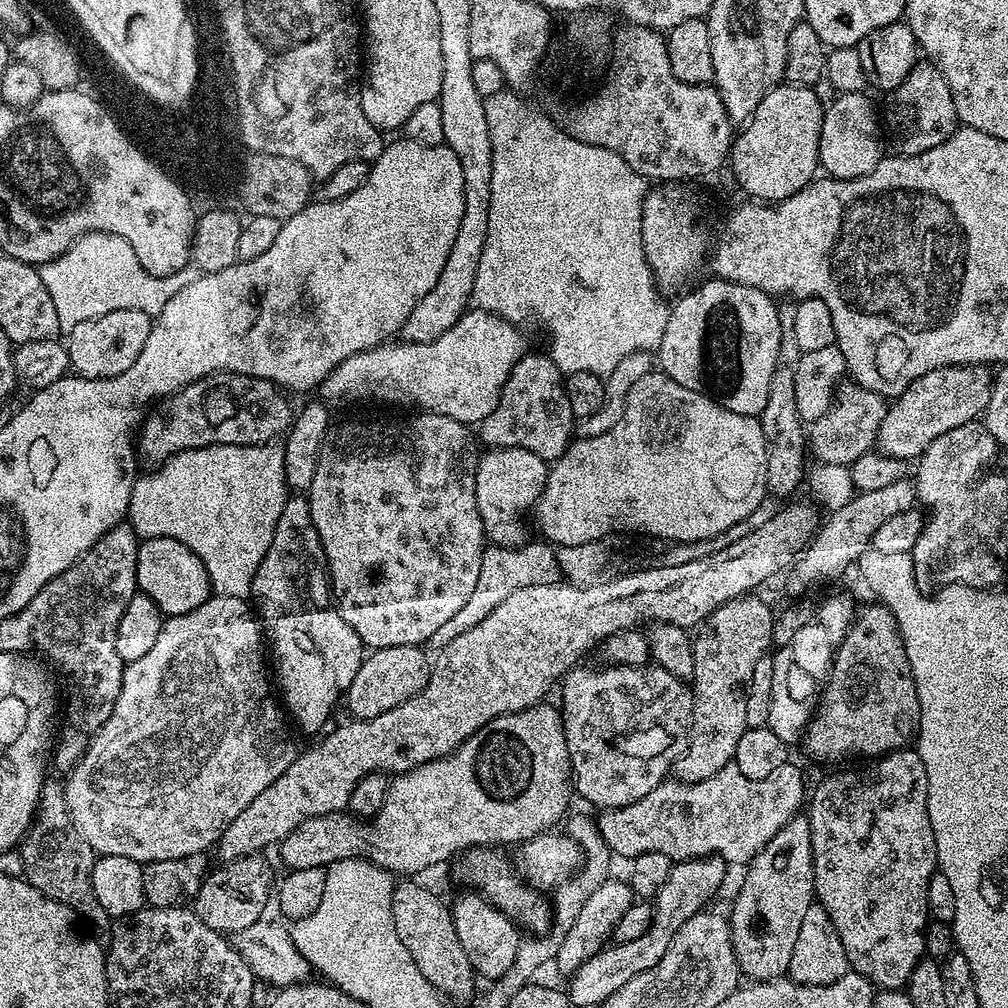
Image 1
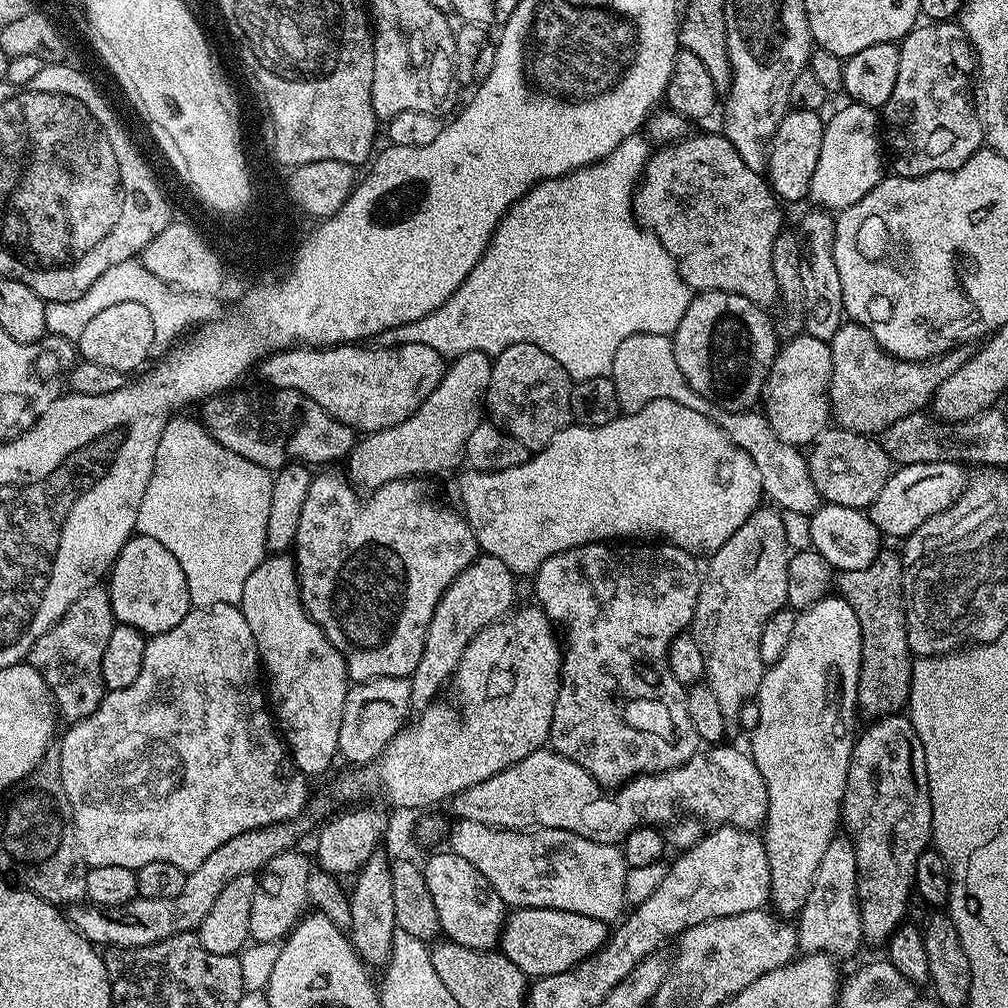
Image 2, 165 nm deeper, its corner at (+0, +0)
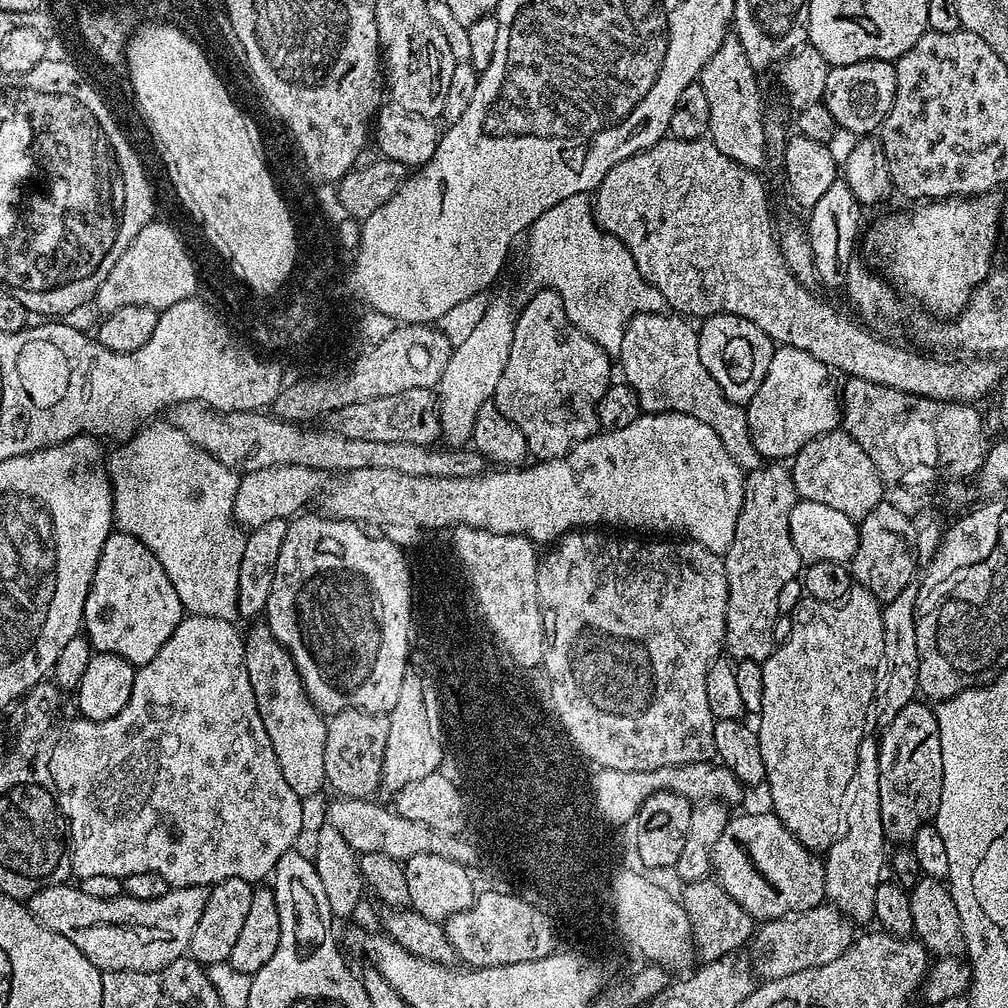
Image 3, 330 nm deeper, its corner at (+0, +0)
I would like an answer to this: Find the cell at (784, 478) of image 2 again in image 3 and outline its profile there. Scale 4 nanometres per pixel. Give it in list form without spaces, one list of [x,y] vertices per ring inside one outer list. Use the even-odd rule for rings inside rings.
[[[667,311],[637,312],[635,318],[626,326],[626,334],[622,338],[622,350],[618,357],[619,371],[620,368],[624,371],[623,383],[629,384],[634,394],[638,394],[638,402],[644,412],[690,414],[690,418],[698,418],[698,422],[706,422],[706,426],[710,426],[710,430],[718,434],[722,446],[726,446],[726,454],[734,458],[734,462],[741,470],[759,468],[762,457],[748,436],[745,409],[739,404],[730,402],[730,398],[722,394],[718,382],[710,378],[710,370],[706,370],[706,366],[702,366],[702,358],[698,358],[697,329],[691,328],[688,324],[691,323],[685,317],[669,314]]]

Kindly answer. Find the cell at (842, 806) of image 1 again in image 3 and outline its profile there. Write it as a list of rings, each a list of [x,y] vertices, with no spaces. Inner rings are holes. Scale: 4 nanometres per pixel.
[[[915,699],[902,706],[902,710],[894,714],[894,722],[890,722],[890,726],[878,736],[878,798],[882,802],[884,839],[888,842],[911,842],[921,826],[935,821],[938,802],[942,798],[942,746],[936,713],[927,703],[920,703],[919,699]]]

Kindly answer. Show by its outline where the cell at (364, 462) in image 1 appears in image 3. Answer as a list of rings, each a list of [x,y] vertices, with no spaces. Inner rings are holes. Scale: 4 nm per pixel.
[[[319,514],[320,516],[304,515],[297,515],[289,523],[286,538],[282,538],[282,550],[278,554],[278,566],[274,566],[274,582],[270,586],[270,598],[263,611],[268,629],[272,631],[279,644],[292,655],[292,661],[296,664],[304,688],[308,692],[313,706],[320,712],[335,714],[343,708],[357,708],[359,712],[387,714],[392,711],[394,702],[398,702],[402,682],[410,675],[408,651],[412,648],[414,625],[408,620],[408,570],[402,558],[405,549],[397,545],[392,538],[375,540],[374,537],[367,536],[363,532],[365,529],[355,520],[329,518],[324,514]]]

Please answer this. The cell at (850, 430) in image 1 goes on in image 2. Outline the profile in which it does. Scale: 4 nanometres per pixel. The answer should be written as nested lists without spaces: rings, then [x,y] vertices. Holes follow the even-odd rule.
[[[851,322],[841,324],[840,329],[834,334],[834,338],[828,341],[828,345],[830,346],[830,362],[832,363],[832,373],[828,383],[831,419],[839,427],[865,434],[883,433],[885,428],[894,426],[894,422],[906,418],[911,412],[927,409],[931,405],[932,396],[938,390],[938,386],[950,374],[954,374],[954,370],[958,370],[958,366],[967,362],[974,351],[973,345],[966,343],[958,344],[950,351],[943,352],[941,356],[936,356],[932,360],[898,360],[878,346],[878,342],[870,334],[870,330]]]

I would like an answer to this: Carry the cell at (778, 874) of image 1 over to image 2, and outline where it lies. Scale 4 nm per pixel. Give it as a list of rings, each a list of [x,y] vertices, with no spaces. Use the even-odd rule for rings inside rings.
[[[829,594],[824,597],[824,599],[814,602],[808,608],[801,611],[797,615],[796,621],[794,622],[794,630],[790,636],[790,642],[786,645],[786,650],[782,652],[782,656],[778,662],[774,662],[768,669],[765,671],[762,682],[760,683],[760,691],[758,693],[758,699],[756,704],[759,711],[758,726],[756,729],[750,732],[750,738],[752,738],[752,748],[750,747],[750,755],[752,761],[758,766],[758,770],[762,774],[762,782],[766,782],[766,790],[768,791],[768,819],[764,821],[762,825],[762,839],[764,845],[766,846],[766,858],[770,862],[770,890],[772,891],[770,897],[770,904],[773,909],[781,917],[788,918],[792,915],[799,913],[801,906],[806,902],[806,898],[810,894],[810,886],[814,886],[814,874],[818,874],[818,862],[822,862],[822,854],[826,854],[826,846],[830,846],[832,837],[837,835],[838,825],[842,820],[842,805],[844,803],[844,791],[846,790],[846,782],[848,781],[848,763],[852,757],[852,745],[854,743],[854,732],[852,736],[852,723],[855,722],[856,716],[858,717],[858,705],[856,699],[858,698],[858,682],[860,681],[860,663],[862,662],[862,630],[860,629],[860,623],[858,622],[858,614],[854,614],[854,606],[850,606],[845,600],[844,597],[839,594]]]

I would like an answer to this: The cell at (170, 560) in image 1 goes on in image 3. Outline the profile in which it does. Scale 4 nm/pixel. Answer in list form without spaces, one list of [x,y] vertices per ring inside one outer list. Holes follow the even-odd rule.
[[[112,531],[102,546],[84,607],[82,632],[93,649],[118,654],[137,666],[145,664],[162,650],[185,615],[162,562],[129,532]]]

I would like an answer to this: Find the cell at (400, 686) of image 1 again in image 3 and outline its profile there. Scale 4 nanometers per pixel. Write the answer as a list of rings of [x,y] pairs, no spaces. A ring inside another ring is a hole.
[[[343,708],[328,720],[326,734],[327,787],[350,800],[363,800],[373,795],[380,787],[382,766],[386,758],[386,734],[388,722],[375,712],[359,712],[357,708]]]

